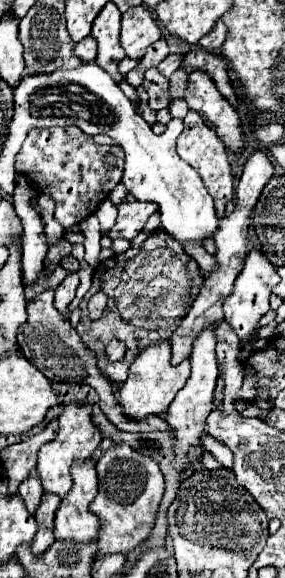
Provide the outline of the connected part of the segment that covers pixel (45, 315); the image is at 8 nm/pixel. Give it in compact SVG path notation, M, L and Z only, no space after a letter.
M52 288L48 292L38 294L34 300L28 300L26 310L28 310L28 320L18 328L18 346L20 346L22 354L38 370L42 370L42 374L48 380L70 382L70 384L76 384L76 382L90 384L100 396L102 412L118 426L118 430L124 430L124 432L170 432L170 424L166 424L166 420L160 416L148 416L146 420L128 420L122 414L122 410L120 410L120 406L112 394L110 380L106 380L96 366L96 354L82 344L80 336L70 326L70 322L56 310Z

